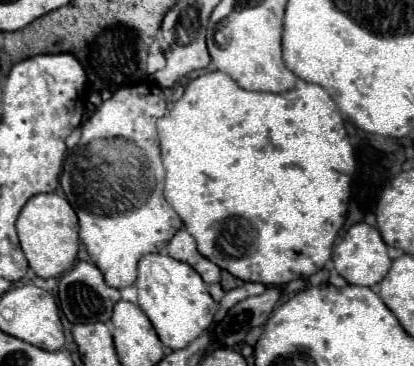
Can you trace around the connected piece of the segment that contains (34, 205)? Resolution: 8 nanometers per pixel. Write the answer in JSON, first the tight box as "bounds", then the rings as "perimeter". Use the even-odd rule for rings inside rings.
{"bounds":[16,192,80,278],"perimeter":[[[54,192],[32,196],[16,220],[16,230],[18,230],[20,246],[28,260],[28,266],[36,272],[36,276],[56,278],[64,274],[68,268],[72,268],[80,246],[78,218],[66,198],[60,198]]]}

